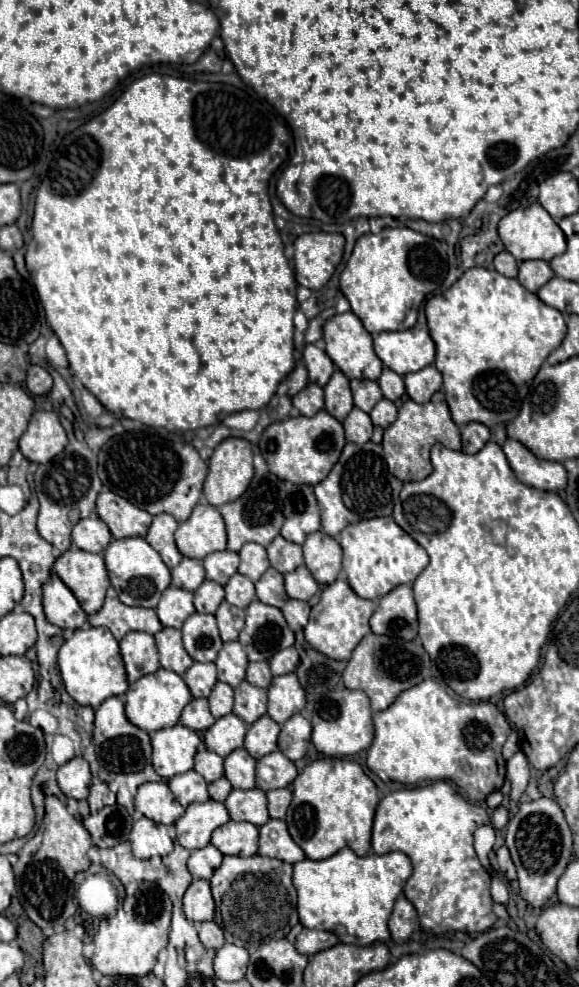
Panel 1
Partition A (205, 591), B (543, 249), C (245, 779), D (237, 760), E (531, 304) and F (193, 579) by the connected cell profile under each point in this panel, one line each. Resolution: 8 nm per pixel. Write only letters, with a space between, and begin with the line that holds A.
A
B
C D
E
F

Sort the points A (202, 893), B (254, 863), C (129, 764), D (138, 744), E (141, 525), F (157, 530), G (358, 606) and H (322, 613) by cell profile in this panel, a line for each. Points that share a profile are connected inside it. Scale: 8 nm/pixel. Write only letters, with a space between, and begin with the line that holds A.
A
B
C D
E
F
G H

